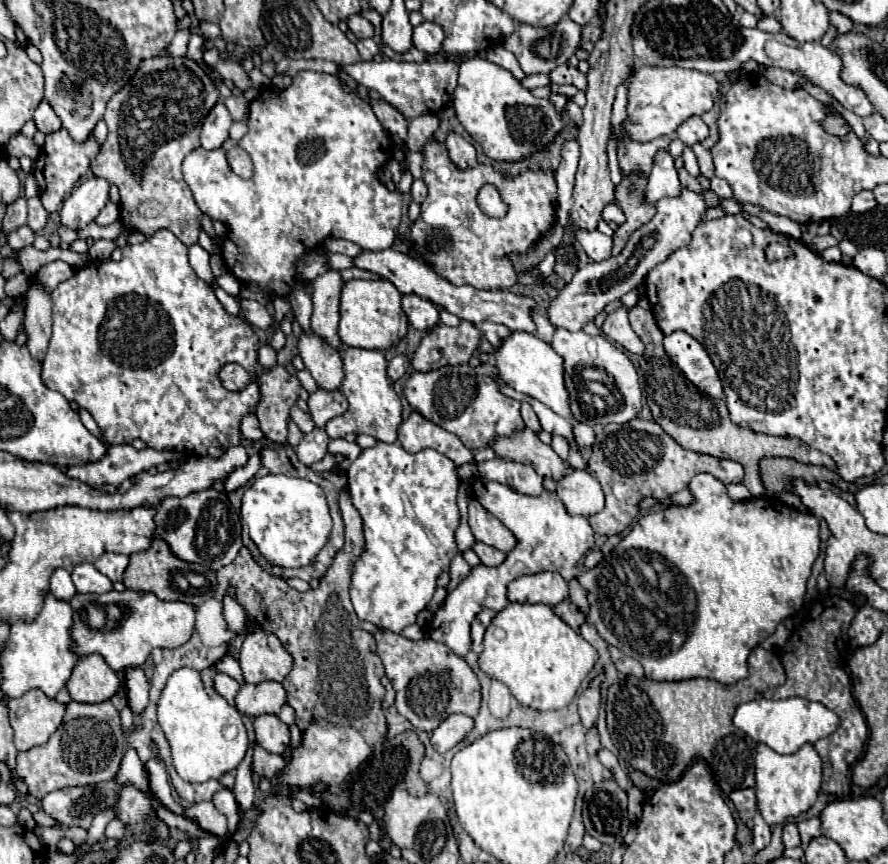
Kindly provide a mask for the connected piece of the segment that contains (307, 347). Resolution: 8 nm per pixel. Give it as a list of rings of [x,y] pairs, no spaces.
[[[304,332],[298,340],[298,352],[304,366],[310,370],[320,388],[340,388],[342,384],[342,358],[336,348],[332,348],[322,336]]]

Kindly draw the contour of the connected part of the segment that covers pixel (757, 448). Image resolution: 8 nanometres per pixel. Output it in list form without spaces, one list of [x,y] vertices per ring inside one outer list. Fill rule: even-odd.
[[[638,306],[630,308],[630,324],[646,346],[642,360],[640,360],[640,366],[638,366],[638,374],[640,374],[640,384],[644,386],[644,392],[646,392],[646,402],[650,406],[652,420],[668,436],[672,436],[682,448],[698,452],[698,454],[710,454],[710,456],[716,456],[716,458],[728,458],[728,460],[742,464],[742,468],[744,468],[744,480],[742,482],[752,492],[752,496],[764,494],[764,486],[762,486],[760,472],[758,472],[758,462],[764,456],[786,456],[786,458],[794,458],[794,460],[804,462],[804,464],[826,466],[830,470],[834,468],[834,460],[830,456],[810,448],[808,444],[804,444],[798,438],[768,436],[768,434],[758,434],[758,432],[752,432],[748,428],[736,426],[728,416],[726,402],[716,400],[708,394],[702,394],[678,370],[678,366],[674,366],[674,362],[668,358],[664,344],[662,344],[664,336],[662,336],[662,332],[660,332],[650,310],[644,310],[644,308],[638,308]]]

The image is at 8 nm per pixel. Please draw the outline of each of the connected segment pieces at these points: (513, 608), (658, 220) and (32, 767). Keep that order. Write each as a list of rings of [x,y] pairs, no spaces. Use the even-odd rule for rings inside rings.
[[[510,602],[486,628],[484,652],[478,664],[490,678],[504,682],[522,706],[556,710],[570,704],[596,660],[596,650],[556,616],[550,604]]]
[[[682,188],[680,196],[674,198],[662,198],[656,202],[656,216],[638,228],[626,242],[624,250],[616,258],[608,258],[604,262],[590,262],[582,268],[576,270],[572,280],[558,292],[556,298],[550,300],[546,316],[552,322],[554,328],[564,328],[564,330],[582,330],[586,322],[592,322],[610,302],[622,298],[628,290],[632,290],[636,284],[642,284],[650,268],[666,260],[674,248],[682,248],[690,242],[690,236],[698,222],[702,220],[704,212],[712,206],[720,204],[720,196],[714,190],[704,190],[700,194]]]
[[[106,700],[100,704],[66,704],[66,714],[60,728],[44,746],[30,748],[18,754],[16,776],[28,786],[28,794],[42,800],[48,792],[66,786],[88,786],[112,780],[120,770],[124,756],[124,732],[118,710]]]

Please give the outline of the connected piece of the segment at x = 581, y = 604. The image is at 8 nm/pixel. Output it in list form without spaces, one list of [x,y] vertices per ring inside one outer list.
[[[572,578],[570,580],[570,600],[578,606],[578,608],[582,608],[584,612],[588,610],[588,600],[586,600],[586,592],[584,592],[584,588],[580,586],[580,582],[578,582],[578,578]]]

